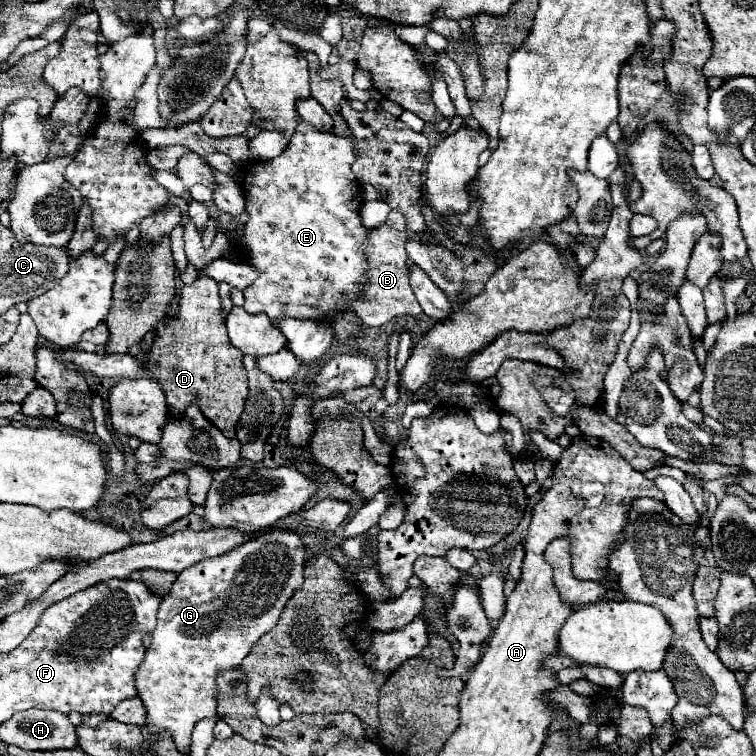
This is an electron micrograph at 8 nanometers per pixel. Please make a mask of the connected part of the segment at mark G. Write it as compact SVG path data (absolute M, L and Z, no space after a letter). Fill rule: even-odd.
M267 531L261 539L253 539L251 543L245 543L225 555L203 559L195 563L195 567L189 567L177 575L175 585L161 599L157 627L151 631L151 645L145 651L143 663L135 671L137 697L145 705L145 727L151 735L161 731L171 733L177 751L187 755L195 723L217 713L217 673L237 669L249 655L253 643L275 627L285 603L303 585L305 555L307 551L299 533Z

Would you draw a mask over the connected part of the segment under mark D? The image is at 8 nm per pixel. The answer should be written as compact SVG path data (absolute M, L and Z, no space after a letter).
M201 273L195 283L183 285L175 317L159 323L143 365L161 385L171 417L183 417L185 409L195 403L225 437L235 437L235 425L247 399L247 373L241 359L243 353L227 339L217 283Z

